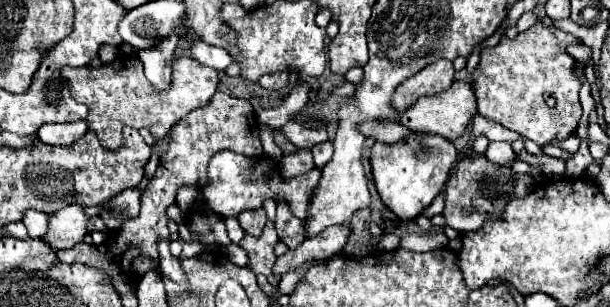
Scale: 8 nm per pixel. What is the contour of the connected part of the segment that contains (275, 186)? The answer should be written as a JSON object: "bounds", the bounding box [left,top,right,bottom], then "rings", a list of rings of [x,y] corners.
{"bounds":[201,152,319,218],"rings":[[[219,152],[209,160],[207,168],[207,184],[201,188],[207,204],[221,216],[237,218],[243,210],[257,210],[263,206],[267,198],[279,202],[285,202],[291,208],[291,214],[297,218],[307,216],[307,204],[313,194],[313,188],[319,182],[319,172],[305,172],[295,178],[283,180],[279,166],[273,158],[261,156],[261,158],[249,158],[237,152]]]}

